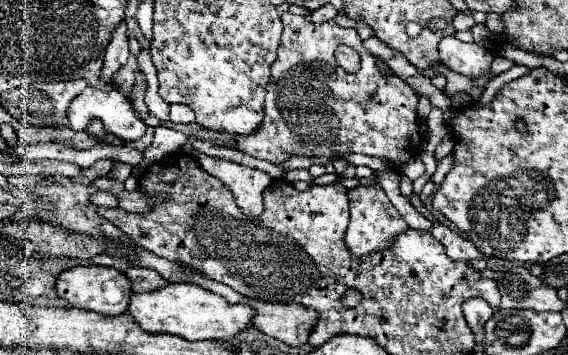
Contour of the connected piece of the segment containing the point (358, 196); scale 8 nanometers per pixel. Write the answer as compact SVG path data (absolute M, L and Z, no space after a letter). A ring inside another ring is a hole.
M379 184L371 186L357 186L353 190L347 190L349 194L349 208L351 208L351 222L345 232L345 244L351 254L355 256L367 256L373 252L381 252L393 246L393 240L407 232L409 226L399 216L395 206L389 202L385 190Z

